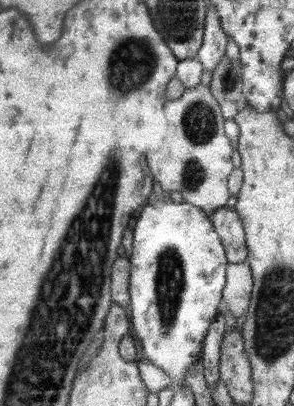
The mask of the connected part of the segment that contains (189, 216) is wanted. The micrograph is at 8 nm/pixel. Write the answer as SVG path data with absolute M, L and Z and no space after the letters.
M170 199L145 204L132 231L129 260L127 304L129 332L137 341L143 359L170 377L171 388L184 385L184 375L201 359L202 341L209 323L222 306L221 294L225 283L226 260L219 236L211 220L198 207L189 203L175 203Z

